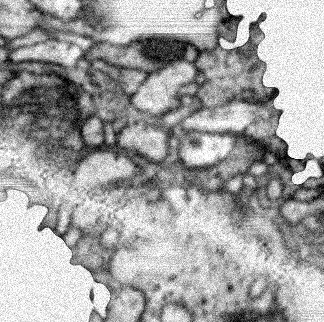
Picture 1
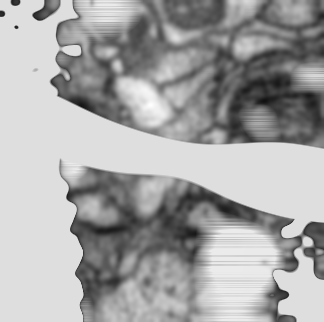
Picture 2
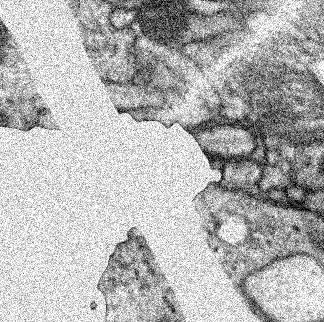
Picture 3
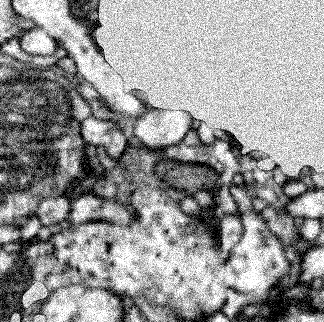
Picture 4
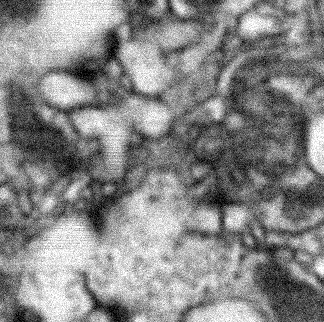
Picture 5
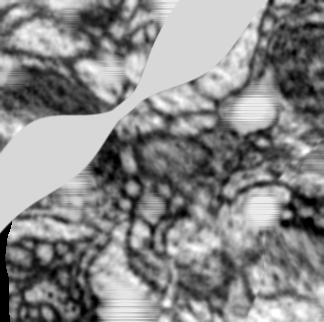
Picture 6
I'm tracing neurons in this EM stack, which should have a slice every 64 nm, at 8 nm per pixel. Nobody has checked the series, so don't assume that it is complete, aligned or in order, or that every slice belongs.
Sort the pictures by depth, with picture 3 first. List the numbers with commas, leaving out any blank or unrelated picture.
3, 1, 2, 5, 4, 6

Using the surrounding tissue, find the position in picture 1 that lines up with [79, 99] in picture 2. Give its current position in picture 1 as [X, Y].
[234, 92]

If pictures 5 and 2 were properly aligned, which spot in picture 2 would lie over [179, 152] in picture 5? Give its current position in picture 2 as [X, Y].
[171, 230]

